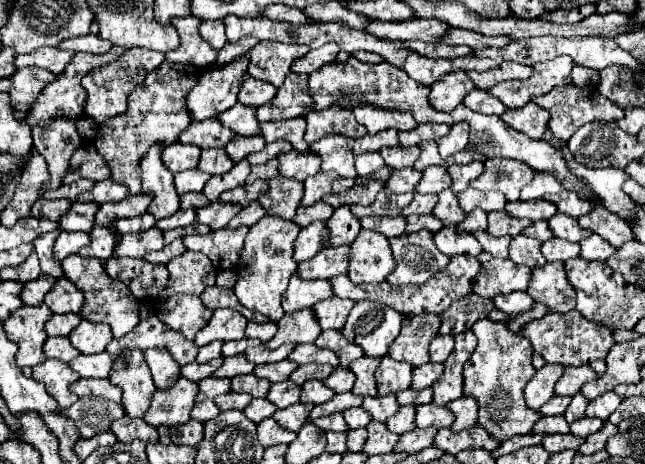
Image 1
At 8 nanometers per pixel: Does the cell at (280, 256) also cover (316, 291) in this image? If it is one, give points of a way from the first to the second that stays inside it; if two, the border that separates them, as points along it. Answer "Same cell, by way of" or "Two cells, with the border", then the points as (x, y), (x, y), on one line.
Two cells, with the border (285, 313), (281, 305), (282, 296), (284, 295), (286, 288), (288, 287), (290, 278), (296, 273)

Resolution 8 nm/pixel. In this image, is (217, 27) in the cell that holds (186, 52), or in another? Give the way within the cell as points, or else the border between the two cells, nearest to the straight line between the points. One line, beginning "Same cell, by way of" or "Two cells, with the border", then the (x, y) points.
Two cells, with the border (203, 21), (199, 27), (200, 34), (218, 52)

